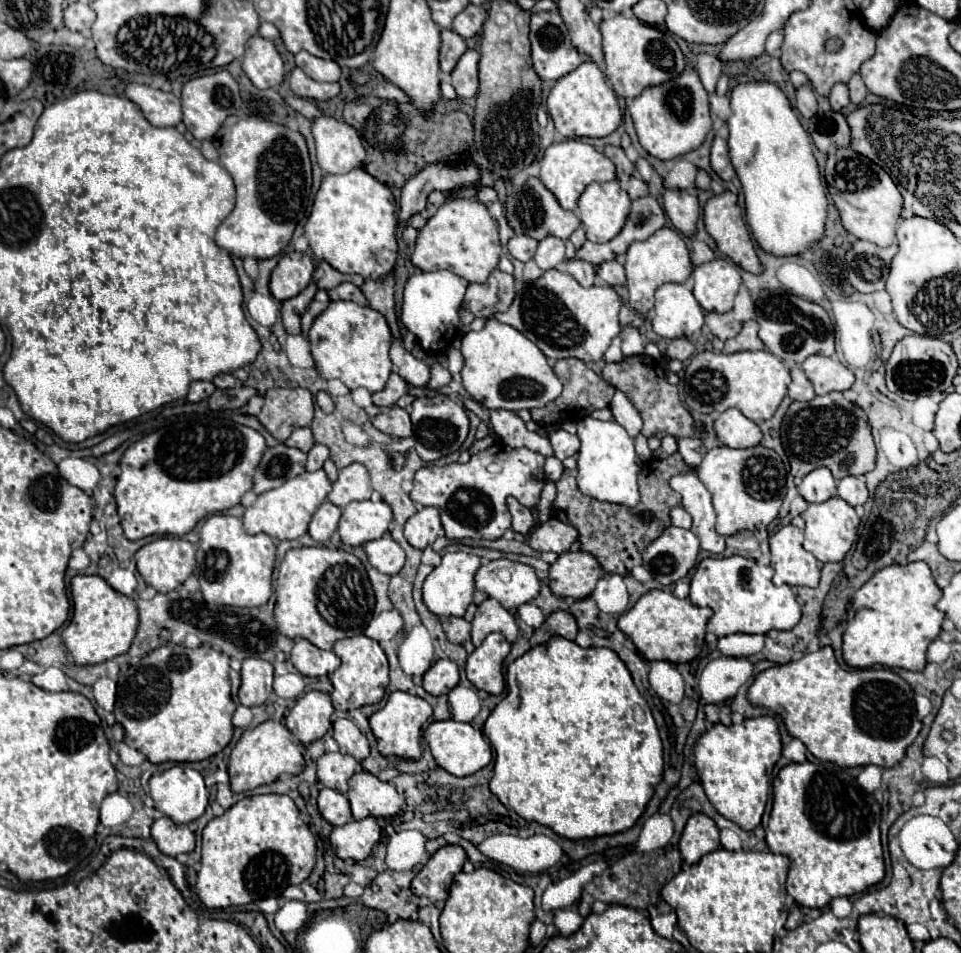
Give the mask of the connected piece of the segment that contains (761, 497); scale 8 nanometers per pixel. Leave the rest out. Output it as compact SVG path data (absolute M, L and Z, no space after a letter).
M761 444L743 450L733 450L729 446L717 446L709 450L699 466L699 480L713 496L717 532L721 536L731 536L739 530L767 528L777 518L785 498L785 476L785 464L779 454Z

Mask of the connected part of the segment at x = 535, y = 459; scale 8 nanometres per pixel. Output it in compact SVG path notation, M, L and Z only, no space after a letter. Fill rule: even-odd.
M503 442L489 446L465 464L453 462L447 466L421 468L415 474L411 500L421 506L435 506L441 512L441 524L449 540L459 538L487 538L497 540L507 528L511 528L511 514L505 506L505 498L517 498L525 508L533 508L539 502L539 494L545 486L543 474L545 456L529 448L511 448Z

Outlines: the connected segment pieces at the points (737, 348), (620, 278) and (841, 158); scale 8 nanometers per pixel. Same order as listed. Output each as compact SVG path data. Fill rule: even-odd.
M755 320L745 322L743 330L735 338L725 340L723 354L733 354L733 352L741 352L741 350L765 350L765 344L757 336L757 330L759 330L759 324Z
M615 260L603 262L603 264L599 266L597 276L599 276L599 280L605 282L607 286L613 286L613 284L625 284L625 268L623 268L619 262L615 262Z
M837 148L827 158L825 180L841 214L843 228L849 234L877 246L891 246L895 242L895 228L901 214L903 198L891 176L881 166L851 148Z

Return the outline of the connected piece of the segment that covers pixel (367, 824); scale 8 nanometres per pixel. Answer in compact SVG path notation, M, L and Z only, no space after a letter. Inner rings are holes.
M373 816L359 822L353 820L345 826L337 826L329 836L331 848L341 860L365 860L371 854L373 846L379 842L379 838L381 828Z

